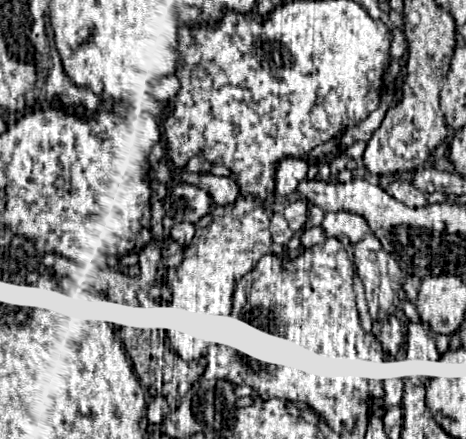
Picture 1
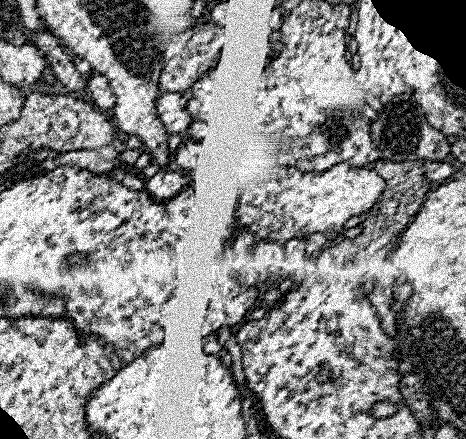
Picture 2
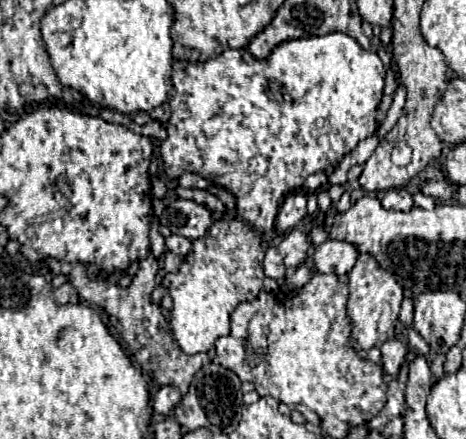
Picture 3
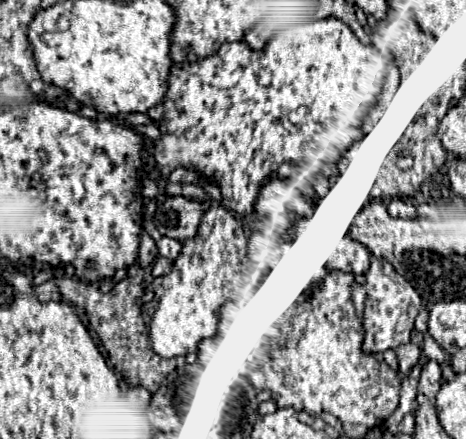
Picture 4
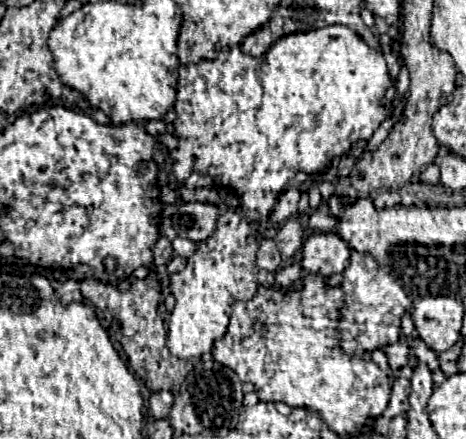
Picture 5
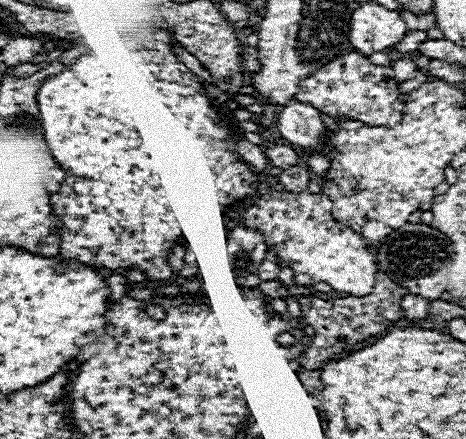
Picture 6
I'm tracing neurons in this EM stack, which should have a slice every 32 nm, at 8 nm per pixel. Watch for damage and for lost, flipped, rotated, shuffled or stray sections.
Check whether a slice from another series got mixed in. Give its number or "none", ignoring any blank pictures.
none

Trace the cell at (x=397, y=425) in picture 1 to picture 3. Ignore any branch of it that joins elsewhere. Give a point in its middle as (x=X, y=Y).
(x=394, y=434)

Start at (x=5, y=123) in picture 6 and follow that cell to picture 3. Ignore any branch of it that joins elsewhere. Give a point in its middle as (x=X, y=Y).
(x=314, y=8)

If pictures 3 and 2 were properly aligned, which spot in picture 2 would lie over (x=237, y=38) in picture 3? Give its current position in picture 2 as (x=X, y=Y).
(x=65, y=327)

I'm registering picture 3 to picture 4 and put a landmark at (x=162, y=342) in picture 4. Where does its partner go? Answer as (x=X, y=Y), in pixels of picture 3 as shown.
(x=186, y=339)

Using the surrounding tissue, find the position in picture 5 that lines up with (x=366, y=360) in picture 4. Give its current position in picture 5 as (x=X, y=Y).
(x=351, y=357)

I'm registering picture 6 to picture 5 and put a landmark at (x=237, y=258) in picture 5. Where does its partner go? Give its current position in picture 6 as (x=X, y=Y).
(x=290, y=211)

